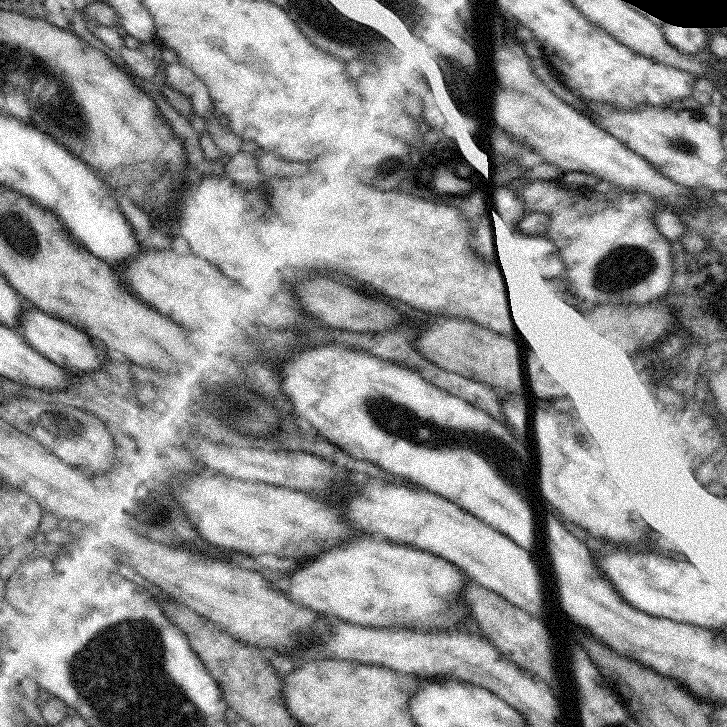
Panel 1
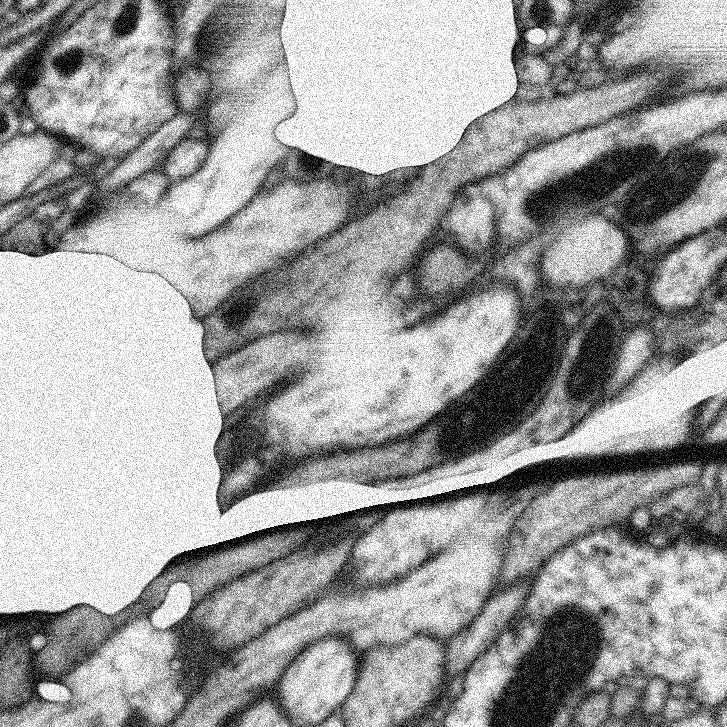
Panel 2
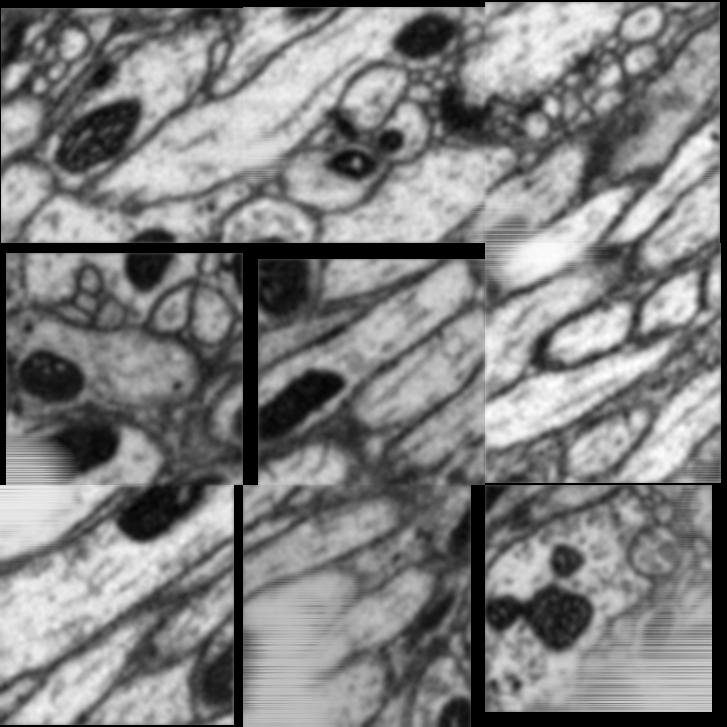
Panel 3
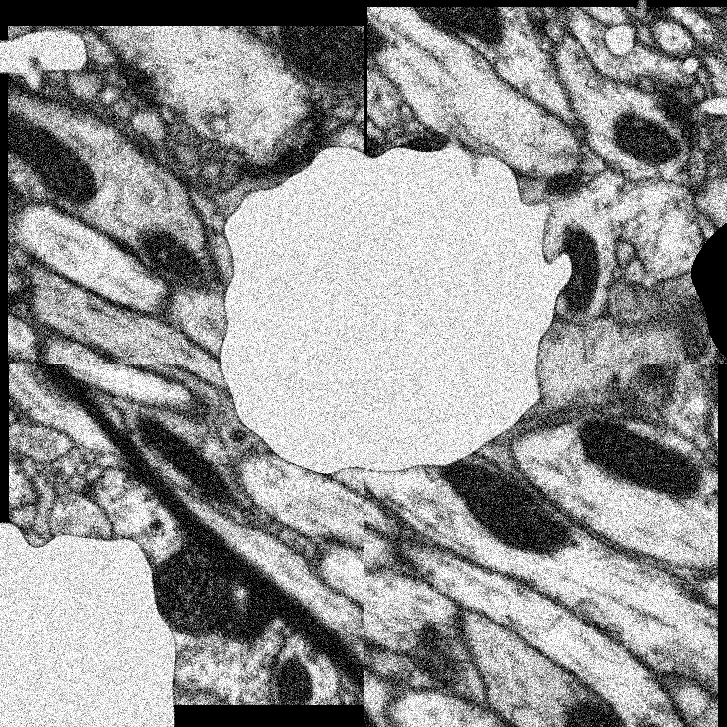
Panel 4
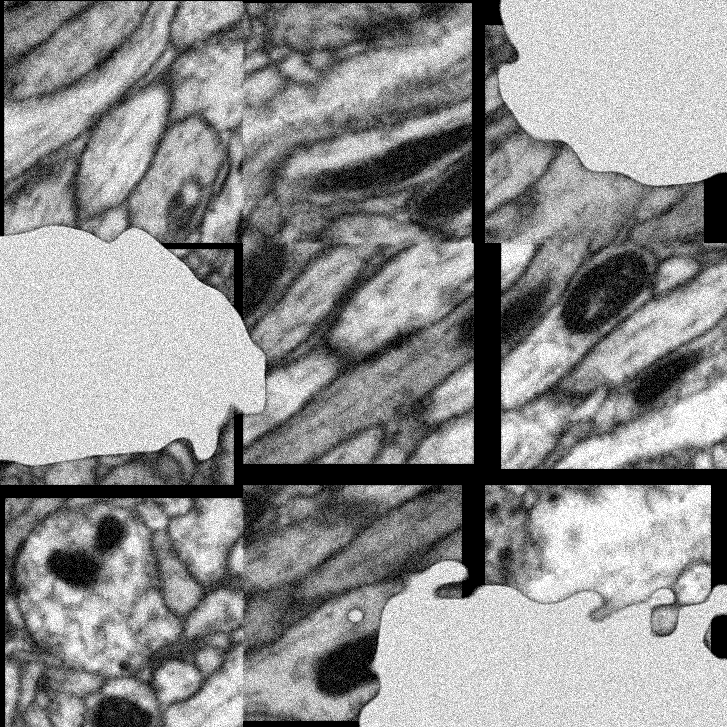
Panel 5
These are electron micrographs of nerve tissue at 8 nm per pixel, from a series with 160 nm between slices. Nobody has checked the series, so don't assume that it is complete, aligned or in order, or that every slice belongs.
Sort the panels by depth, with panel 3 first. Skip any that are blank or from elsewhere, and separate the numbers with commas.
3, 4, 1, 2, 5

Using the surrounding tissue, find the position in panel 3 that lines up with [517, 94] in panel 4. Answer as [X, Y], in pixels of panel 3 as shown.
[220, 102]

